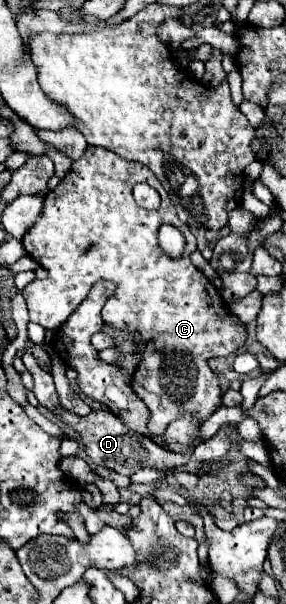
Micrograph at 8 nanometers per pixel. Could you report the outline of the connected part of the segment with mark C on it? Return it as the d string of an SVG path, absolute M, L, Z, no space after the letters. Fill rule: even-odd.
M88 147L82 159L78 159L72 165L70 173L58 183L58 187L44 197L44 211L36 219L34 227L24 235L22 243L26 253L48 271L46 279L36 279L22 289L32 323L38 323L46 329L56 331L78 309L78 305L86 299L90 287L96 281L110 279L118 283L116 295L110 297L110 301L102 309L102 321L106 325L112 325L118 331L128 333L132 341L142 345L142 355L132 375L132 389L136 389L136 395L146 403L146 407L152 413L150 429L154 429L156 433L162 433L170 421L180 417L180 413L196 413L196 417L200 417L200 423L204 423L204 417L210 417L210 413L220 405L220 399L222 399L218 381L182 381L186 377L200 379L200 375L194 375L192 369L190 369L190 375L182 373L182 367L184 367L182 353L202 361L208 361L210 357L226 357L244 347L246 329L242 325L232 323L232 315L226 311L226 305L218 289L200 269L192 265L190 253L196 249L196 237L192 235L190 227L178 219L168 193L164 191L162 183L150 173L146 165L126 161L118 157L116 153L106 151L102 147ZM136 183L148 183L160 193L162 203L158 209L148 211L136 205L132 197L132 189ZM162 221L178 227L186 239L184 253L178 259L168 257L160 249L158 227L162 225ZM166 351L172 351L180 359L156 359L156 355L166 357L164 355Z

